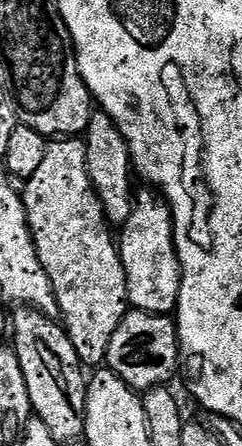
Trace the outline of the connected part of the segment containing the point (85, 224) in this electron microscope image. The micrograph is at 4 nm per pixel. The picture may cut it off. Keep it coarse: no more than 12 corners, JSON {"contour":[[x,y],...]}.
{"contour":[[52,138],[22,197],[87,369],[127,316],[86,142]]}

